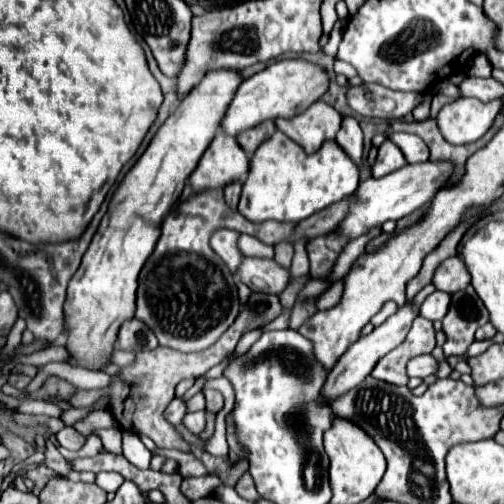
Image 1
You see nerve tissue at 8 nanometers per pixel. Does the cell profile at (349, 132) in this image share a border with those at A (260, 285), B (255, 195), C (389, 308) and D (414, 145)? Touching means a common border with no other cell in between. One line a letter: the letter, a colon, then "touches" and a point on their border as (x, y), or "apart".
A: apart
B: touches (346, 154)
C: apart
D: apart

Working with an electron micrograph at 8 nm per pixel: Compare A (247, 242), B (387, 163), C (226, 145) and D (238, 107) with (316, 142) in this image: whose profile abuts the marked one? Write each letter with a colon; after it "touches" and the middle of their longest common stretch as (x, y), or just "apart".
A: apart
B: apart
C: apart
D: touches (299, 113)

